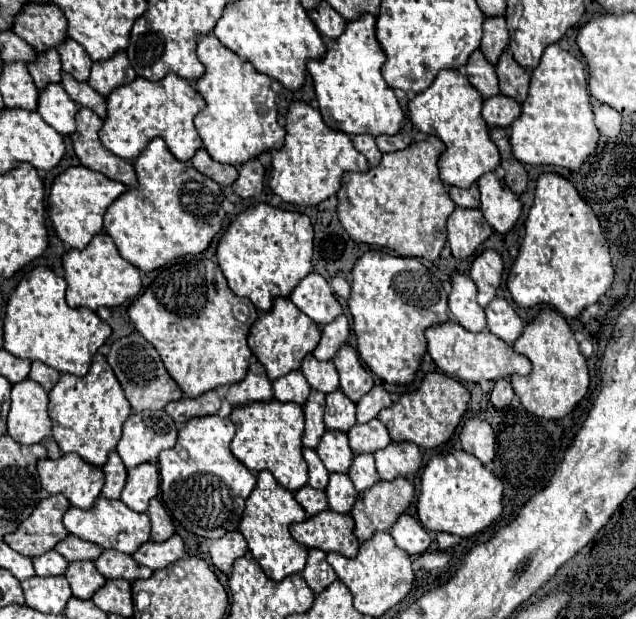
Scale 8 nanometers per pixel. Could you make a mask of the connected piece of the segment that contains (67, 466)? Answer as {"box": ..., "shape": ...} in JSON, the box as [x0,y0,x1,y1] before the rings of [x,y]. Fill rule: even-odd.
{"box":[37,454,105,510],"shape":[[[63,454],[59,460],[45,458],[37,464],[37,470],[49,494],[65,494],[71,506],[83,510],[95,504],[105,484],[103,470],[89,466],[77,454]]]}

